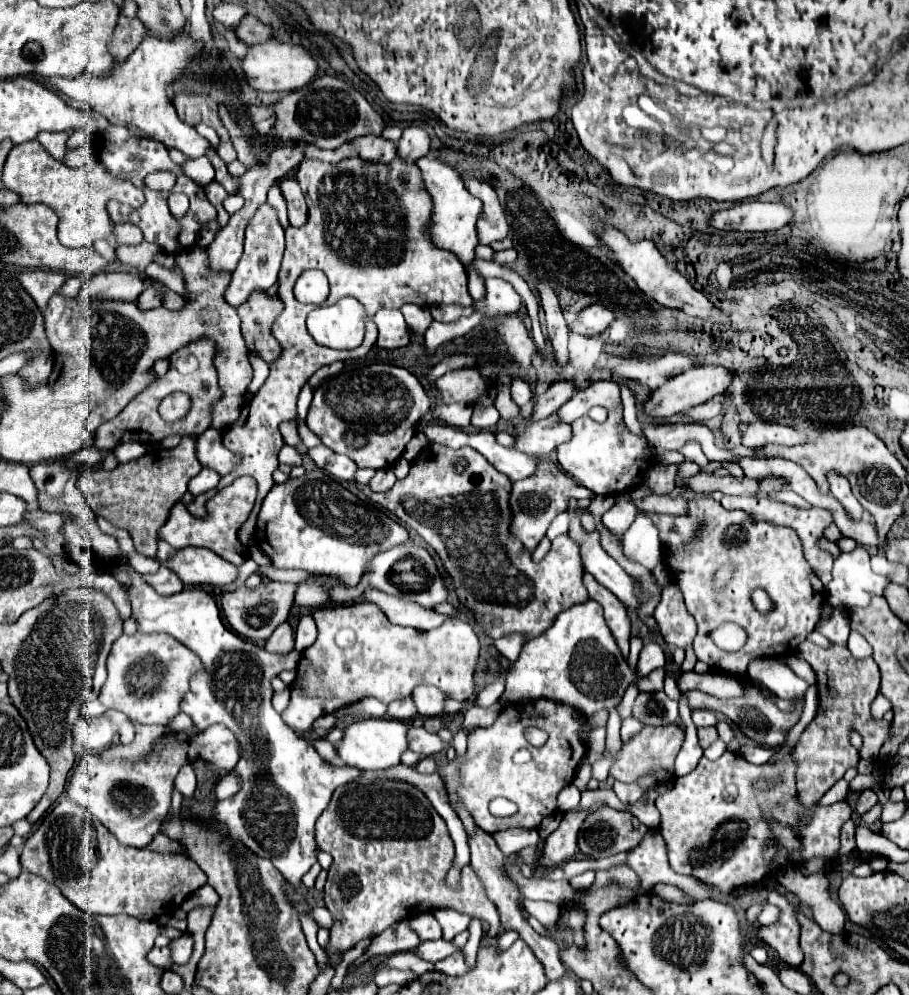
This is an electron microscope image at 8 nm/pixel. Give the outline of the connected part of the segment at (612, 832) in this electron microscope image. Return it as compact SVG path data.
M603 807L597 815L589 815L579 831L579 849L585 857L607 857L635 847L649 831L639 819L627 811Z

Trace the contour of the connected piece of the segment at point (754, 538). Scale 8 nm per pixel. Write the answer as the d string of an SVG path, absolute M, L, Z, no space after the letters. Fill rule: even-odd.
M711 497L691 499L689 517L665 513L649 513L649 517L659 527L661 541L669 549L669 565L683 591L687 611L697 621L699 631L693 641L695 655L711 669L741 675L757 657L783 657L779 653L797 649L797 645L815 629L819 621L819 607L825 601L823 583L813 575L813 569L803 555L801 539L791 527L755 521L745 511L727 511ZM701 517L707 517L709 523L697 539ZM729 561L737 563L739 571L723 593L713 593L711 579L715 569ZM757 587L765 589L773 601L773 609L769 613L757 613L751 603L751 591ZM723 621L733 621L747 631L747 643L739 651L729 653L713 643L711 631Z

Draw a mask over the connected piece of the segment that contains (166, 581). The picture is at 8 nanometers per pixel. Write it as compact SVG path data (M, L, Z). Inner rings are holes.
M161 565L161 569L155 575L145 575L145 581L151 583L161 595L175 595L185 589L179 575L175 575L175 571L171 571L165 565Z

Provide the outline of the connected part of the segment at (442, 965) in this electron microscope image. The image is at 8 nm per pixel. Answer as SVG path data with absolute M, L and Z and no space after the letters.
M457 953L457 955L451 955L451 957L443 959L443 961L439 961L435 965L435 971L445 973L445 975L463 975L463 973L467 973L467 965L463 961L463 953Z

